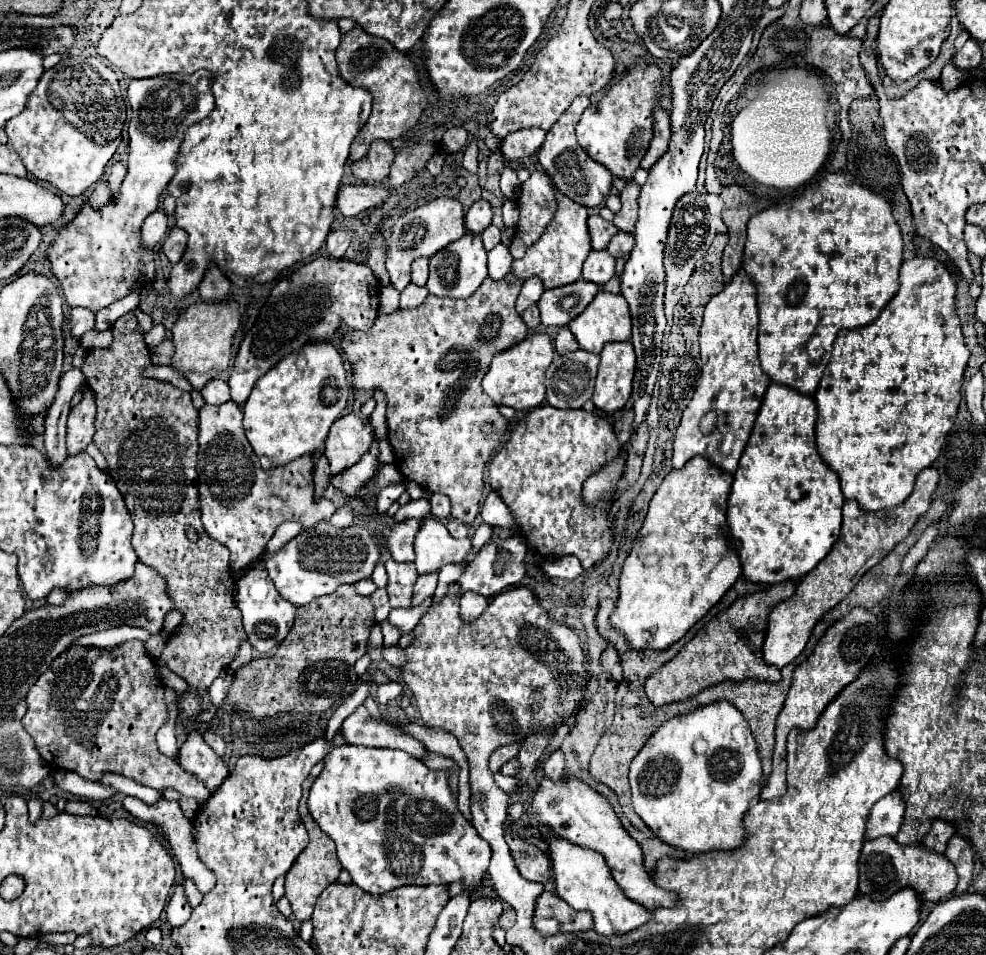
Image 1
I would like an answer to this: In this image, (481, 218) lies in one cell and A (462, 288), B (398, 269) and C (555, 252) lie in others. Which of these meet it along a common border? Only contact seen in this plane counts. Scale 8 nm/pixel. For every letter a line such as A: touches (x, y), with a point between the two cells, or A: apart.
A: touches (473, 232)
B: touches (464, 222)
C: apart

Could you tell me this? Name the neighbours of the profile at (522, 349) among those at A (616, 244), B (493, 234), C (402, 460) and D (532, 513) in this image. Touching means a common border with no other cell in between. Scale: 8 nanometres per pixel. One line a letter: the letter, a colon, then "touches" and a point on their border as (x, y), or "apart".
A: apart
B: apart
C: touches (489, 367)
D: touches (536, 408)

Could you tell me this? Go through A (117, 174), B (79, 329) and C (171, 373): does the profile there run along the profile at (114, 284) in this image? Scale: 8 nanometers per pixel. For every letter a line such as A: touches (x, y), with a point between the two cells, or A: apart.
A: touches (121, 184)
B: touches (84, 307)
C: apart

